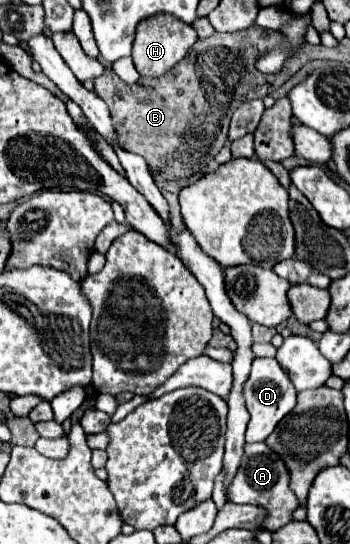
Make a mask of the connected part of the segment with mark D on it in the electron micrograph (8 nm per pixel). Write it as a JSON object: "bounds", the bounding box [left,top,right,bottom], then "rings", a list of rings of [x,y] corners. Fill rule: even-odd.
{"bounds":[243,359,297,443],"rings":[[[255,359],[251,373],[243,383],[243,397],[251,415],[251,421],[247,425],[247,443],[265,441],[273,433],[277,423],[295,407],[295,395],[297,391],[277,359]]]}

